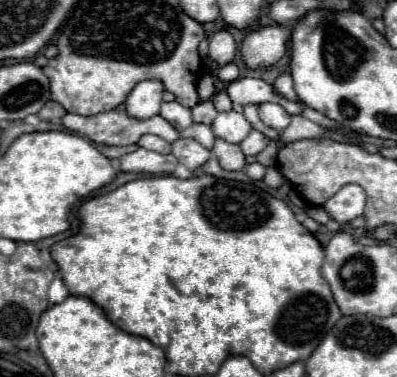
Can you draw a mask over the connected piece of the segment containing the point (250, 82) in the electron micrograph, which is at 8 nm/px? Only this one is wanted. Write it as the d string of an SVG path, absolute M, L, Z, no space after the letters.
M240 77L228 83L226 93L232 99L232 103L238 103L238 105L260 105L266 101L278 101L278 103L282 101L282 105L288 103L286 99L280 99L274 93L272 85L268 85L258 77Z

